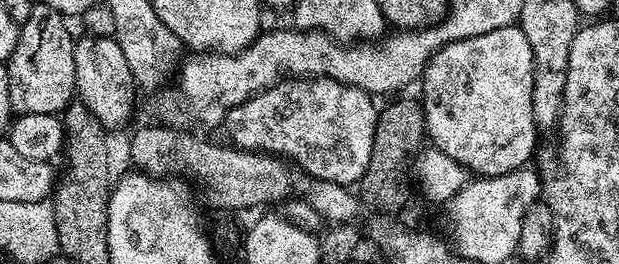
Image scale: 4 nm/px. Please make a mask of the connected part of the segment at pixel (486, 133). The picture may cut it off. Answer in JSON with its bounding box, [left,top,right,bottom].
[419,26,539,177]

